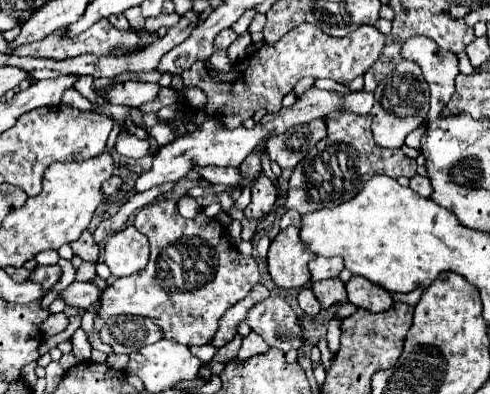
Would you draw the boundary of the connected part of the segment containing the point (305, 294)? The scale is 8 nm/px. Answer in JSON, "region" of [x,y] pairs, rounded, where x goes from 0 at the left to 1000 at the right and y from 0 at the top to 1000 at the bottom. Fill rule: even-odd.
{"region":[[[616,731],[612,746],[608,746],[608,772],[612,782],[629,797],[629,802],[645,802],[653,792],[653,766],[649,756],[641,751],[637,731]]]}

